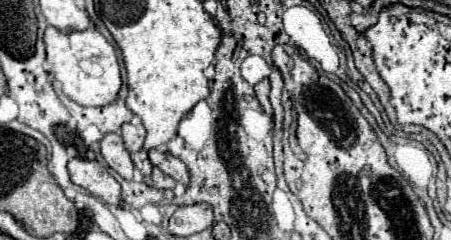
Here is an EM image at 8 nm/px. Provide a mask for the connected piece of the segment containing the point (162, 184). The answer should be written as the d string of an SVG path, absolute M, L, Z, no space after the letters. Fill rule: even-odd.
M155 166L153 172L151 172L151 180L153 180L153 186L155 186L155 188L163 188L163 190L173 190L175 184L177 184L171 176L165 176L157 166Z

